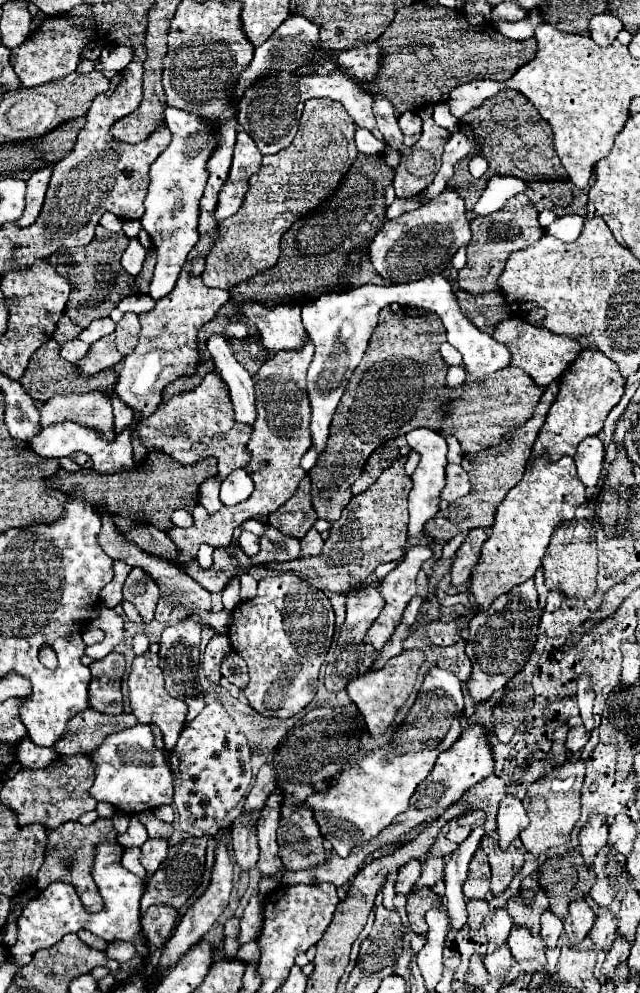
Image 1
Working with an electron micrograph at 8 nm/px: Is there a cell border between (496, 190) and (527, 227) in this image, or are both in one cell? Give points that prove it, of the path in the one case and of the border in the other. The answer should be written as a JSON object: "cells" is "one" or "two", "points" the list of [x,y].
{"cells":"two","points":[[471,217],[484,217],[485,215],[492,215],[493,213],[500,211],[505,206],[505,203],[511,197],[514,197],[519,193],[524,193]]}

